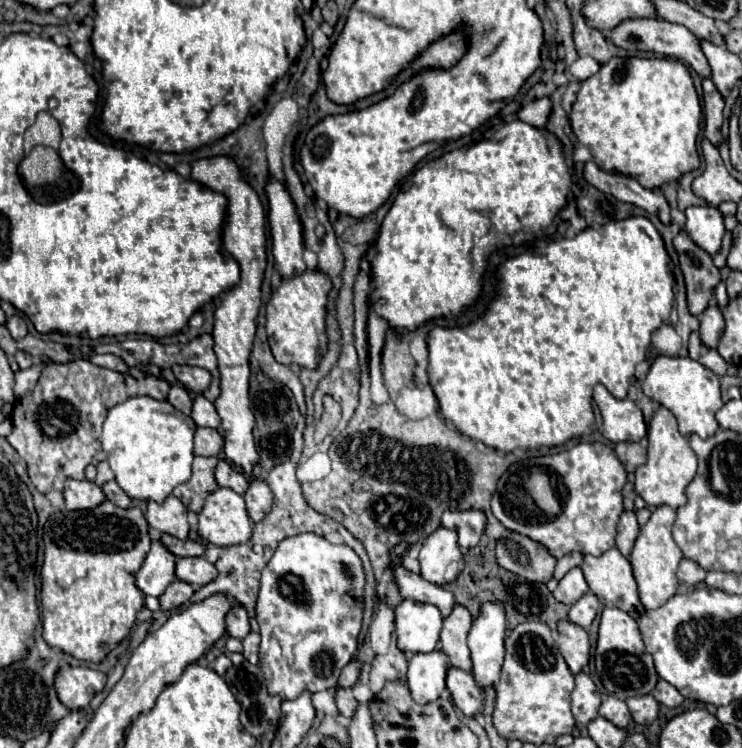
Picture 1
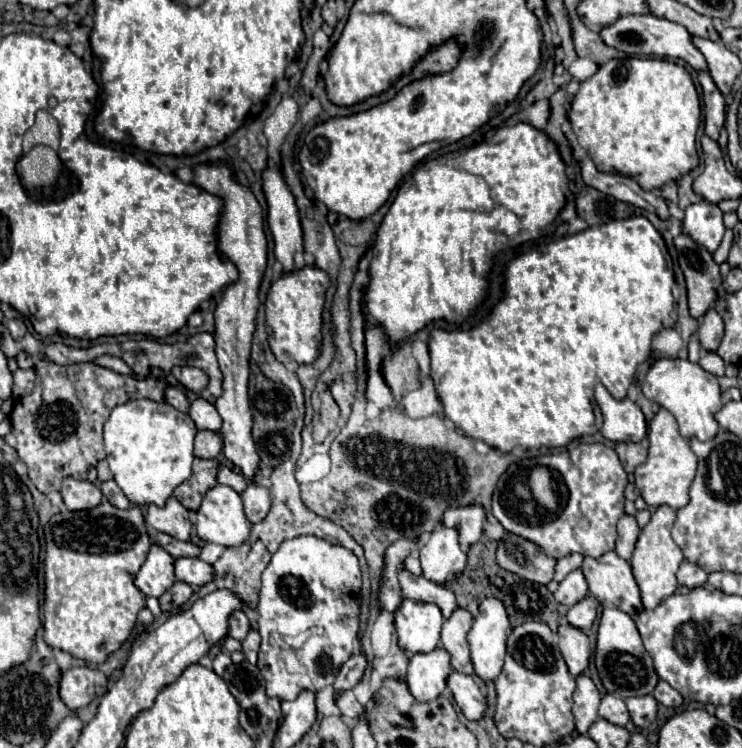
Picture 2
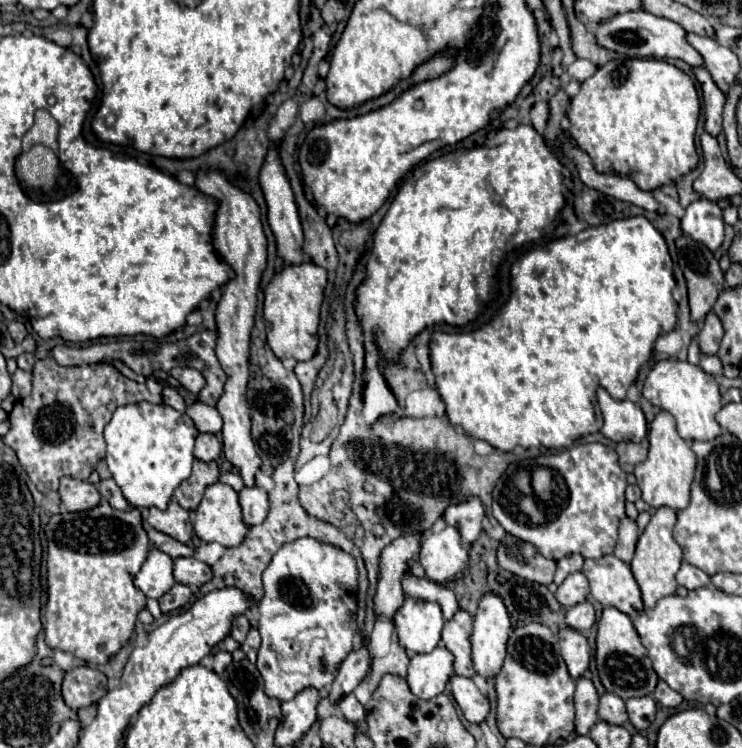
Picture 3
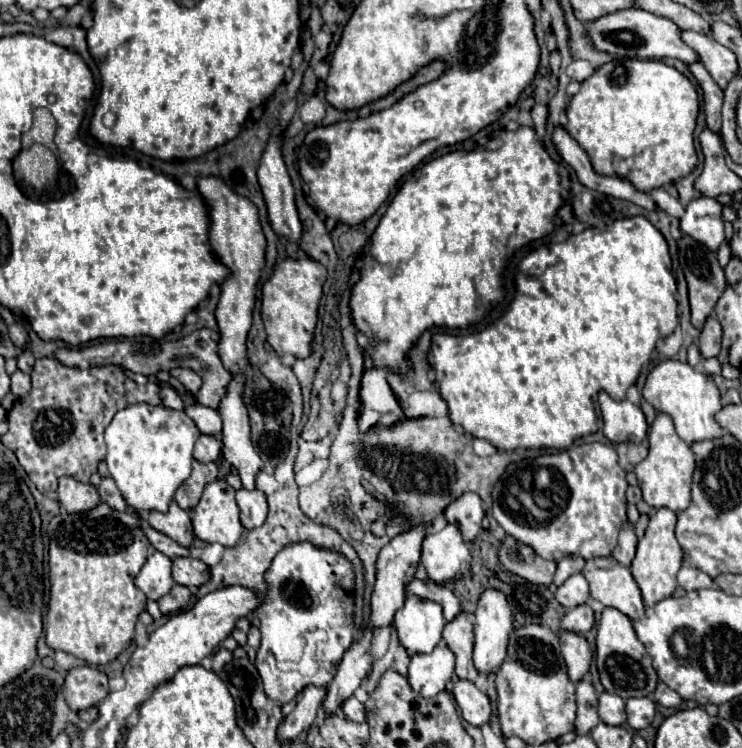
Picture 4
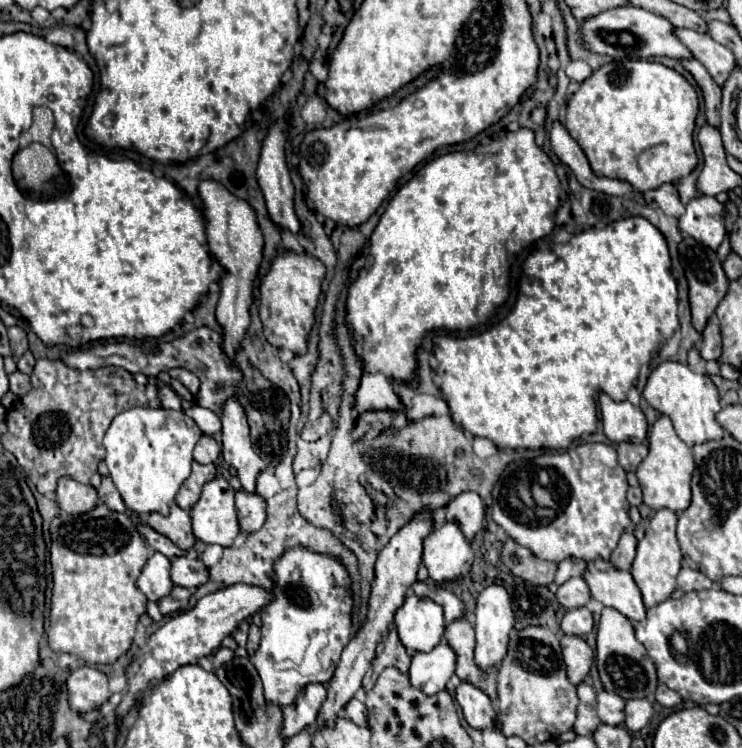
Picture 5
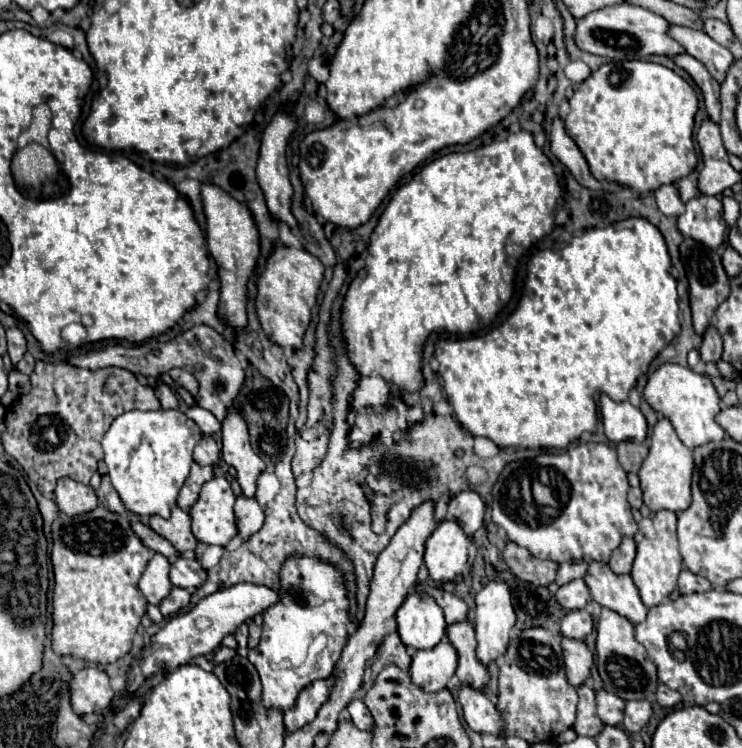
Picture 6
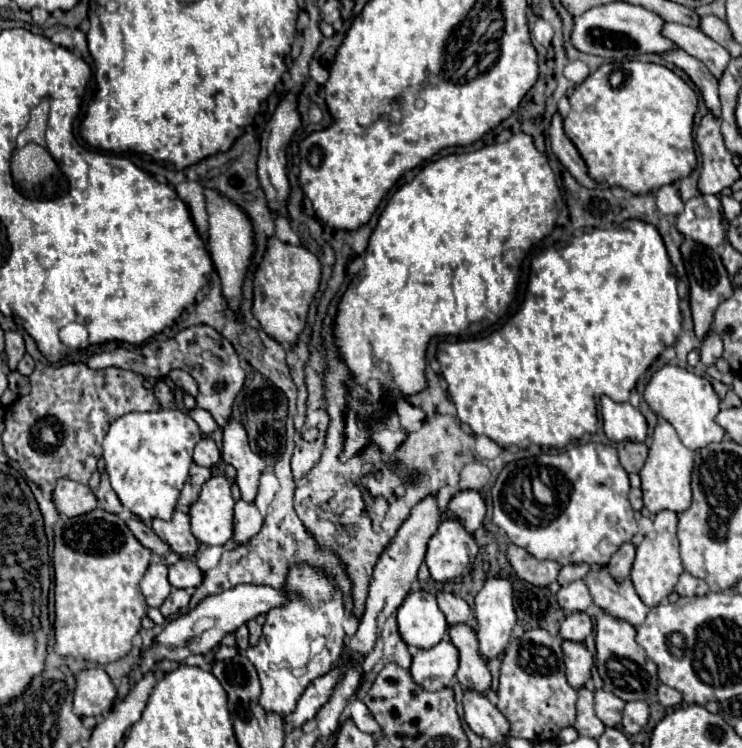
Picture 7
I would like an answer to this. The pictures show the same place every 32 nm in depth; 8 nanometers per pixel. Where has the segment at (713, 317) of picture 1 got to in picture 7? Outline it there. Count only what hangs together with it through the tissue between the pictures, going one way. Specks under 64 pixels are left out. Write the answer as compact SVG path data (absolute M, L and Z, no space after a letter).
M710 330L710 332L704 336L704 340L702 340L700 360L702 360L704 366L710 366L710 364L714 364L720 356L722 356L722 340L720 340L720 336L718 336L714 330Z

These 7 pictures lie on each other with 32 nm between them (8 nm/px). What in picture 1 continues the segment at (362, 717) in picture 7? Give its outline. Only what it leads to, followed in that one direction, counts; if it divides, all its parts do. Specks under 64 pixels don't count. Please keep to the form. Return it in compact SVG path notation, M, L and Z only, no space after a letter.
M334 688L334 702L336 702L336 706L338 706L338 710L340 710L340 714L344 714L346 718L350 718L352 716L352 712L356 710L356 698L352 696L352 688Z

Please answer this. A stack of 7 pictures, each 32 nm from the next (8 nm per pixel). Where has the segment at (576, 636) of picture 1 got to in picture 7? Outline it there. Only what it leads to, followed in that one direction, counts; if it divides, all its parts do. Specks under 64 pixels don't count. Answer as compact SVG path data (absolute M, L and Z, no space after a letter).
M564 640L562 642L564 650L564 664L566 664L566 678L568 684L578 690L584 686L584 682L590 678L590 670L594 664L592 654L586 650L584 642L572 642Z

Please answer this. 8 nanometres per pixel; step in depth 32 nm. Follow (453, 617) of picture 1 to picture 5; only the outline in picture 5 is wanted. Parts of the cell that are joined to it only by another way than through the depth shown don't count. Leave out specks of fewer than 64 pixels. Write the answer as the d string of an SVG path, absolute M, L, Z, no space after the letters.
M466 616L450 622L444 630L444 638L450 644L450 648L456 652L456 676L460 680L468 680L470 684L476 684L484 672L474 662L476 642L474 642L472 622Z

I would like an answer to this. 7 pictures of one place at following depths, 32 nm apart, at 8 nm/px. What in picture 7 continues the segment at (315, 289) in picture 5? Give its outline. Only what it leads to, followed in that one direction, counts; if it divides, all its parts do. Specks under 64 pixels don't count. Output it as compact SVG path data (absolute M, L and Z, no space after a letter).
M278 238L268 240L268 250L262 266L254 274L254 316L264 332L280 344L294 346L306 326L308 308L320 286L322 266L318 258L304 246L290 246Z

